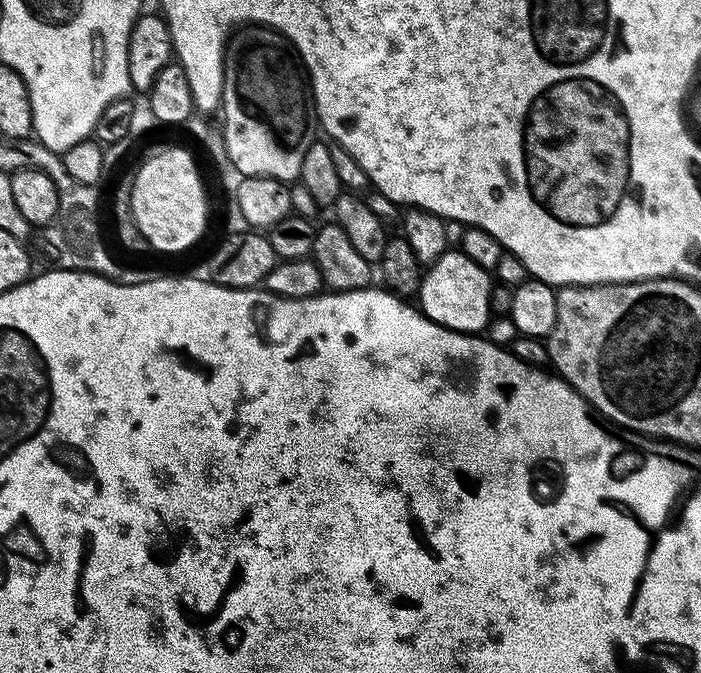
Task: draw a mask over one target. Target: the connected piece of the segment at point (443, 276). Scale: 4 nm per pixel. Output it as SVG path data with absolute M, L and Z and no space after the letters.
M449 250L433 264L427 265L420 282L418 307L428 319L455 332L480 334L493 315L491 310L491 290L494 285L489 269L470 262L466 254L459 250Z

